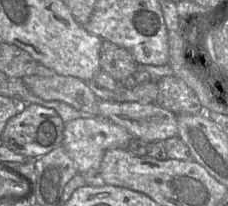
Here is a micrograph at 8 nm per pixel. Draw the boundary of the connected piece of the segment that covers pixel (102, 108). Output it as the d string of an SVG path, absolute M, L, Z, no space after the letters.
M100 100L98 114L124 127L132 137L148 143L165 141L178 135L177 115L156 102L140 104Z

